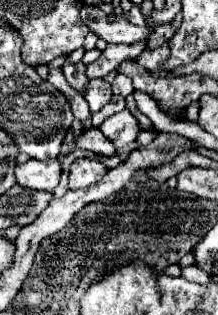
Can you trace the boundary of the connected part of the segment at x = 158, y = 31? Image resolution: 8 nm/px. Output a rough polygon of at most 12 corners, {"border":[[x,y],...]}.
{"border":[[163,25],[155,27],[153,39],[145,45],[145,51],[153,51],[161,43],[165,43],[173,29]]}

